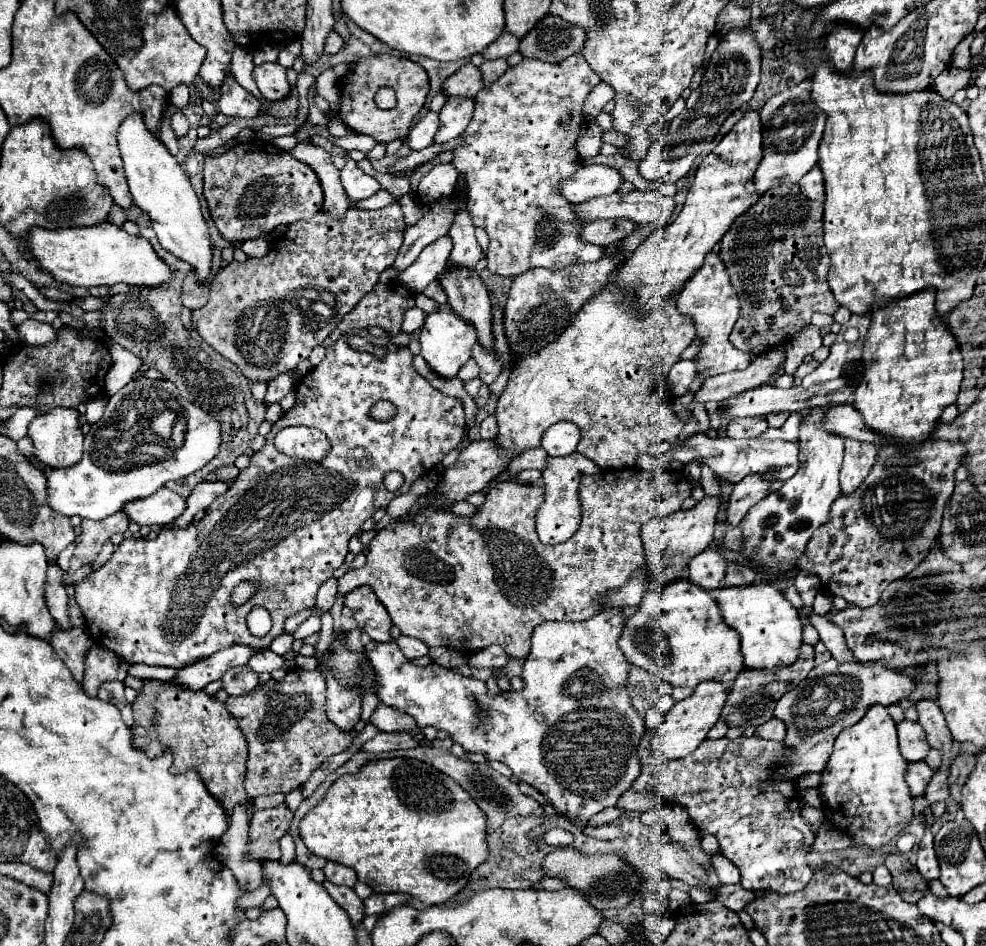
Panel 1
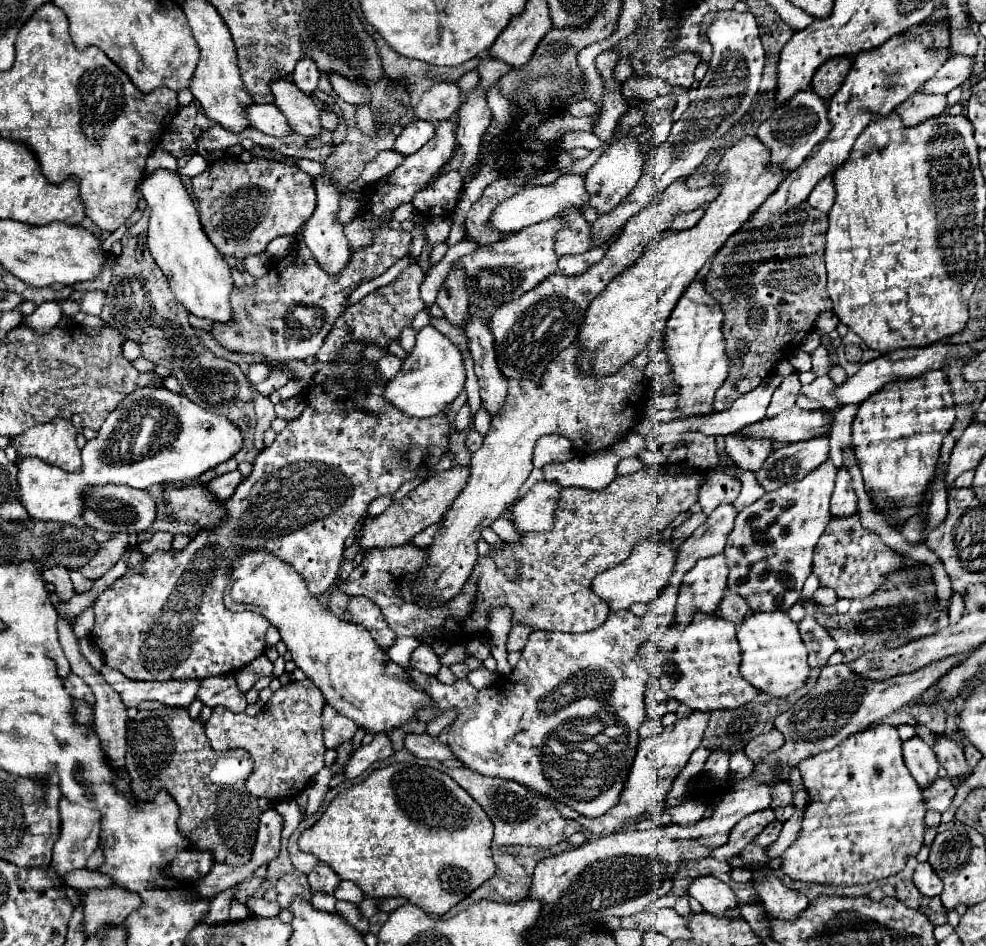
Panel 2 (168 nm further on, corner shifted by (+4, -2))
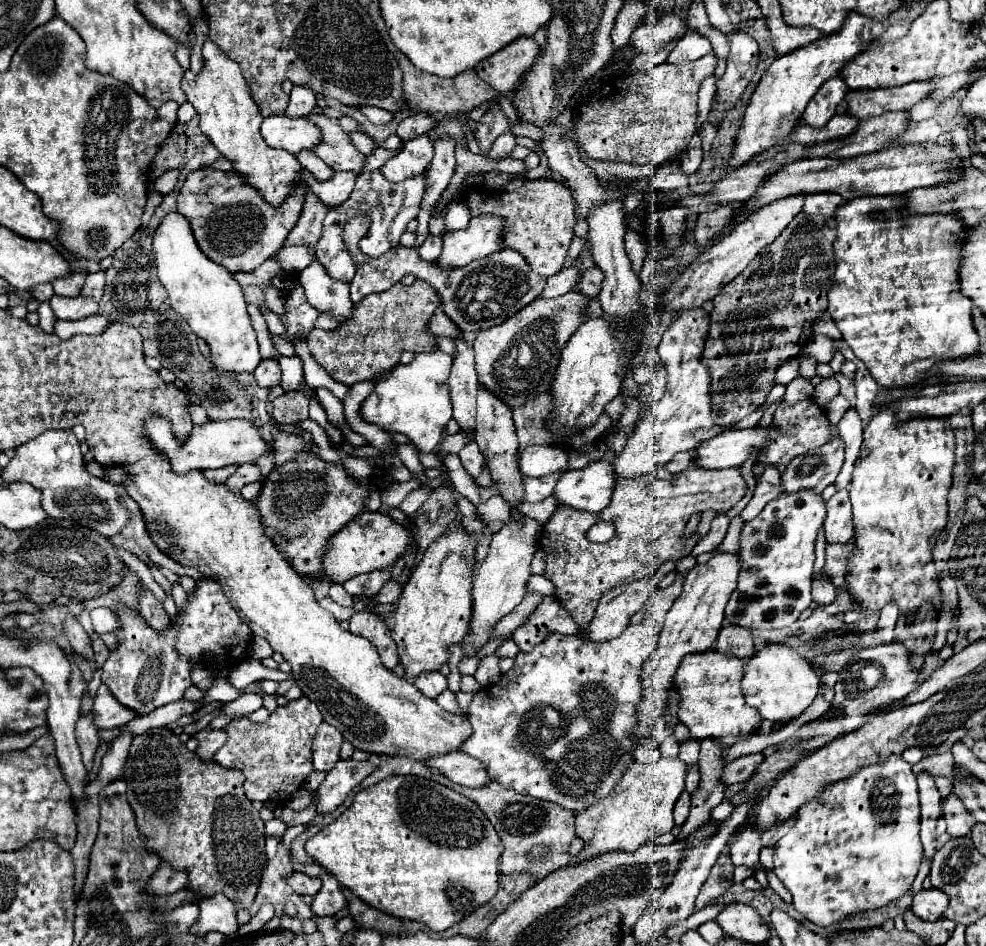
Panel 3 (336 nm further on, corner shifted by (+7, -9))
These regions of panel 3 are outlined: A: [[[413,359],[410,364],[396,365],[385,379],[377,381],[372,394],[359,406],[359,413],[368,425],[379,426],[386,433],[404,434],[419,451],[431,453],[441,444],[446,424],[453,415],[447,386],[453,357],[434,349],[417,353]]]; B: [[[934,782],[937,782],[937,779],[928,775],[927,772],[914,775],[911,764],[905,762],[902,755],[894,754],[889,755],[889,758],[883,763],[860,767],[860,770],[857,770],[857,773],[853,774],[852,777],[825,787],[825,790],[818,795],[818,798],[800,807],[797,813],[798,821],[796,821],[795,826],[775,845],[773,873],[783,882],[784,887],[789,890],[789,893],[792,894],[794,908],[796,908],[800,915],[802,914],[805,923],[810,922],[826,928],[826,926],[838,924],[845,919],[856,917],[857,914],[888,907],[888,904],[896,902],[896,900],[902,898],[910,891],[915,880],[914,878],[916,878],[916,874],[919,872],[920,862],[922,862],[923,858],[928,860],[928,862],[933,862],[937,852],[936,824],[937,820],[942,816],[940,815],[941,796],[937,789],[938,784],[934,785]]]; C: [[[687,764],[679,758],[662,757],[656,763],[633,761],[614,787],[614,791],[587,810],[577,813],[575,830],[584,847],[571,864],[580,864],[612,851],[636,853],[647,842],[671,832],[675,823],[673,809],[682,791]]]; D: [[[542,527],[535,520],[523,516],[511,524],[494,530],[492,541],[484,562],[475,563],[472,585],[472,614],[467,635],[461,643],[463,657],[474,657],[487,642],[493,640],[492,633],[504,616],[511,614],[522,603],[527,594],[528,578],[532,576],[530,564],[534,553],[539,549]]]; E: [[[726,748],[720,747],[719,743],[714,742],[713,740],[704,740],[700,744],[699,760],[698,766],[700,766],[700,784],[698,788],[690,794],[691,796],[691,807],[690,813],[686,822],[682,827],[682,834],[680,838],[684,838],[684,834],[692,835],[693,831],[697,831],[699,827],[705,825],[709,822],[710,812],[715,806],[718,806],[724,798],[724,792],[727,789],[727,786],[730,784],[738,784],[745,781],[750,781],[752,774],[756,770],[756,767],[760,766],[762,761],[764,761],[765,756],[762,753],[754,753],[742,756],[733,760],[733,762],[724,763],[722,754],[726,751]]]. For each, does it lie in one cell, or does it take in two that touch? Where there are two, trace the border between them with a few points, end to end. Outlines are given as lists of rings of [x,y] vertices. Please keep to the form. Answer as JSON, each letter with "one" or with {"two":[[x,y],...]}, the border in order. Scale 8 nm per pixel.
{"A":"one","B":{"two":[[917,775],[916,785],[918,787],[920,807],[919,838],[923,857]]},"C":"one","D":"one","E":{"two":[[725,763],[719,774],[719,779],[726,787]]}}

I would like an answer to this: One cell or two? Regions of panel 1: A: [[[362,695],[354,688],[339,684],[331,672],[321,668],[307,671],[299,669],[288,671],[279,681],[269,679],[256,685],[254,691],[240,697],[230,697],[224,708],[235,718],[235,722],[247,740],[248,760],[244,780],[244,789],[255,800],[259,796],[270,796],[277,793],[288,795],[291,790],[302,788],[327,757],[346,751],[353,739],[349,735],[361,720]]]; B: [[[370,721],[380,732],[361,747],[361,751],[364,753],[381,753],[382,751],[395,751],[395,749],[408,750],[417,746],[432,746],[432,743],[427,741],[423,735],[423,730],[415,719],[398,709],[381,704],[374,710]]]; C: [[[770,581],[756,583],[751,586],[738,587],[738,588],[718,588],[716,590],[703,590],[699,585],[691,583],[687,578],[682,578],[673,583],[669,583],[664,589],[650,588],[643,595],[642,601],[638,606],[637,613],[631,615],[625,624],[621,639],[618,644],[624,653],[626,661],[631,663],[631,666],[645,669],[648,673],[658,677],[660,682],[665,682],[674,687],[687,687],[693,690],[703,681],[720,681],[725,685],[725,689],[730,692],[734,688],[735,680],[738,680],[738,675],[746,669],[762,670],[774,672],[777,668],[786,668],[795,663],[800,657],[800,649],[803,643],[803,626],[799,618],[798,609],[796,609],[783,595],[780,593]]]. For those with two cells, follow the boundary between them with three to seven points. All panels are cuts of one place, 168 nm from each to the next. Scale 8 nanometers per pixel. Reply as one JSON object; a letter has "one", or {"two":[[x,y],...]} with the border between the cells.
{"A":{"two":[[324,671],[324,712],[332,723],[348,733]]},"B":{"two":[[380,732],[407,732],[420,745]]},"C":{"two":[[714,590],[718,609],[723,619],[740,636],[740,649],[746,668]]}}

